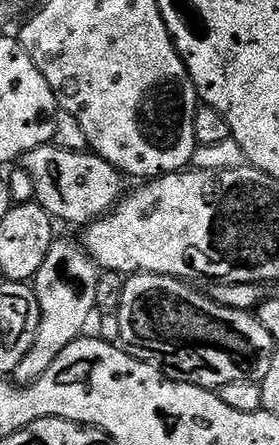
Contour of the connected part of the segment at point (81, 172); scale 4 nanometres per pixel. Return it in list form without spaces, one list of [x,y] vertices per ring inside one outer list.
[[[54,143],[43,144],[22,157],[21,165],[35,187],[34,199],[50,217],[67,224],[86,226],[106,216],[124,195],[124,177],[112,164],[90,151],[70,152],[67,148],[55,147]]]

